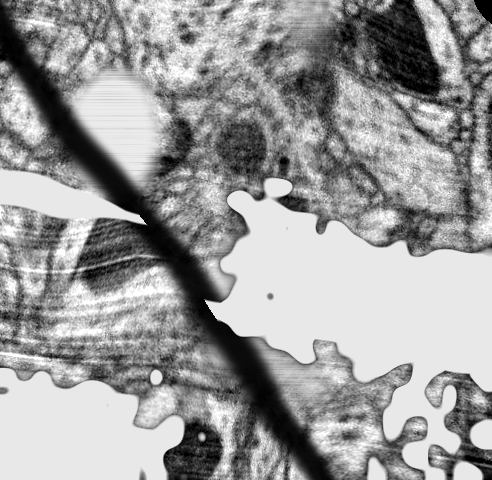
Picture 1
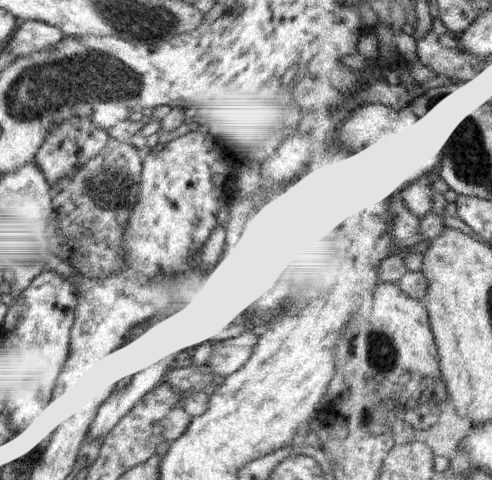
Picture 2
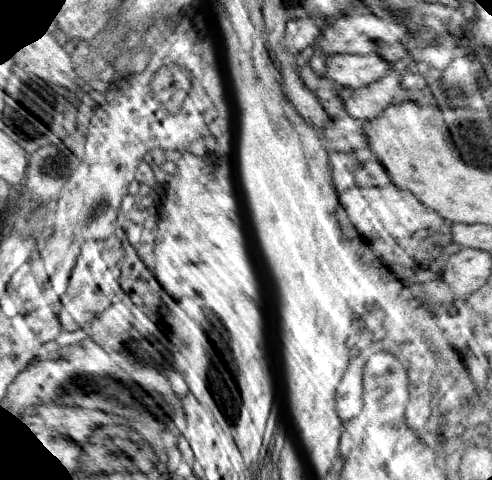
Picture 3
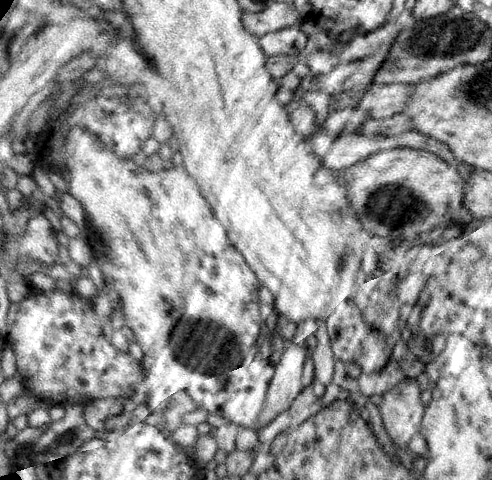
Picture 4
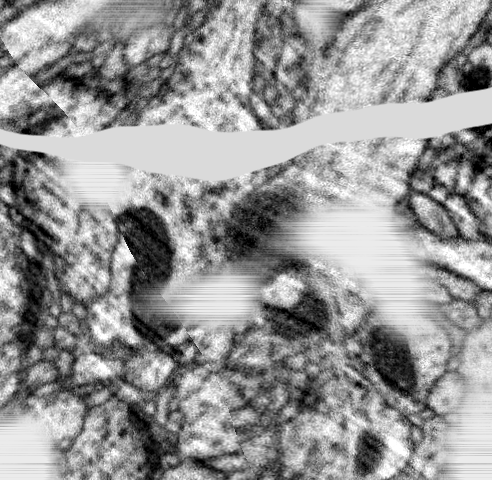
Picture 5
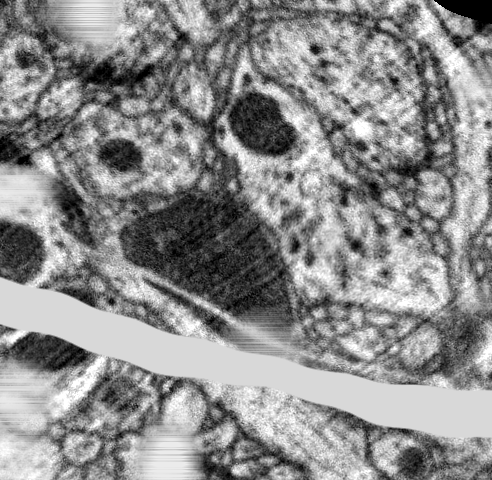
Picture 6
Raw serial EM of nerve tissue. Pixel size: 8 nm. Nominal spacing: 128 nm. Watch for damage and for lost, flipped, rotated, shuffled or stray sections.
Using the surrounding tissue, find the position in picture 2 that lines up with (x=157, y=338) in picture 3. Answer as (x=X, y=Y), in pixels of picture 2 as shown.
(x=73, y=231)

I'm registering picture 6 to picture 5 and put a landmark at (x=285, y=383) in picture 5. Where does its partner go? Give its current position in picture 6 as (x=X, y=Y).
(x=86, y=196)

